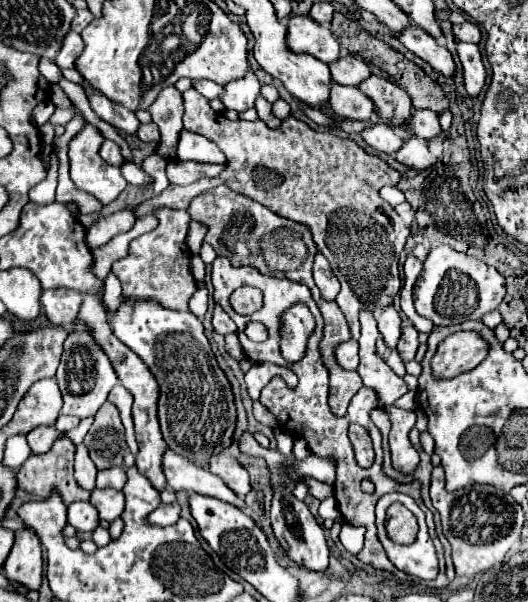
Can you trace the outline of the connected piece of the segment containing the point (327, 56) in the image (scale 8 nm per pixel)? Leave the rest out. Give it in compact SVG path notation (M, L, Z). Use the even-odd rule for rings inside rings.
M293 16L287 22L287 46L293 52L307 52L325 64L339 58L339 42L329 28L309 16Z

